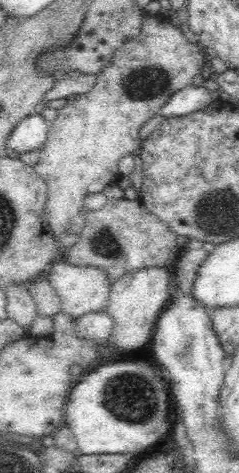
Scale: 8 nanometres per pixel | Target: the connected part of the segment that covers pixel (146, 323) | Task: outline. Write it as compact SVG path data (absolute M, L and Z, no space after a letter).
M143 268L139 272L129 272L115 280L105 308L105 312L109 312L115 322L115 328L109 336L111 344L115 344L119 350L135 350L143 344L149 346L157 328L155 324L161 312L169 306L169 302L169 276L165 268Z

